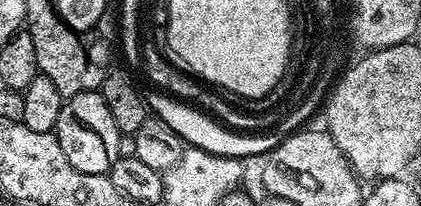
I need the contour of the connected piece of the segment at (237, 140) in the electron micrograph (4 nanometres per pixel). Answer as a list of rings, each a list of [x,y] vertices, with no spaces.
[[[167,93],[152,94],[156,95],[147,96],[151,114],[157,119],[166,121],[166,125],[170,125],[170,129],[174,129],[174,133],[178,133],[178,137],[182,137],[187,146],[197,147],[206,153],[248,161],[251,160],[251,155],[267,156],[268,152],[275,149],[286,138],[279,125],[255,133],[245,133],[243,130],[224,126],[219,119],[185,100],[177,99]]]

